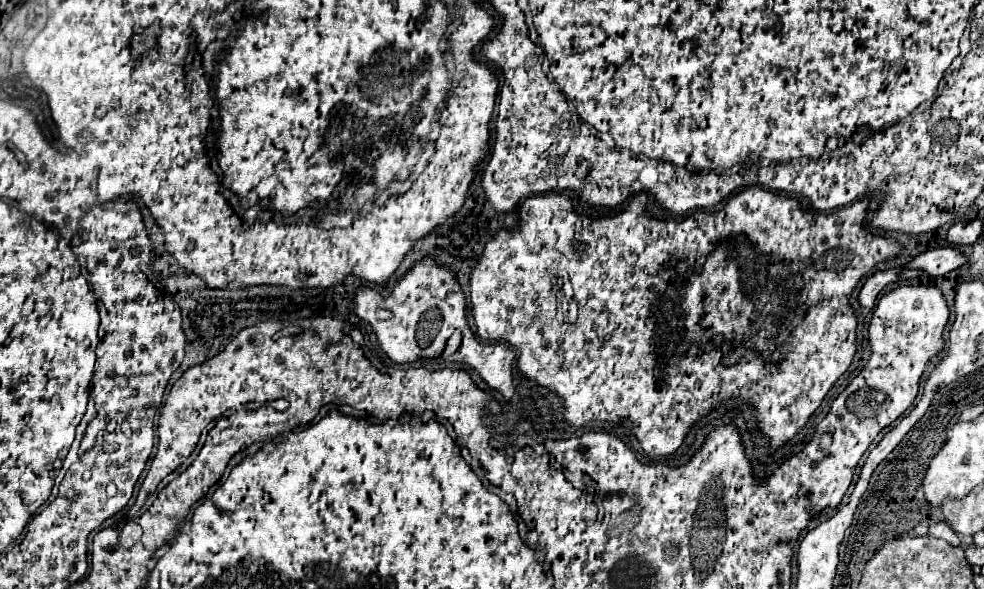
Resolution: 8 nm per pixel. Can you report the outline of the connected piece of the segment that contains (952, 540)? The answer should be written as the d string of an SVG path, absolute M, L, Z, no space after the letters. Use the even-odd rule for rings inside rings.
M944 521L930 525L930 527L928 527L928 533L930 533L932 537L946 539L950 545L960 545L960 539L958 539L958 535L954 533L954 529L952 529L948 523L944 523Z

